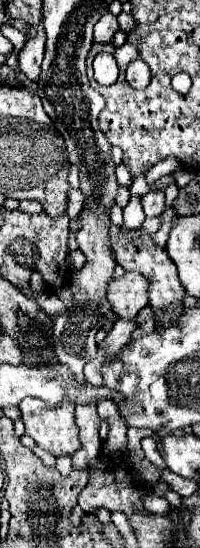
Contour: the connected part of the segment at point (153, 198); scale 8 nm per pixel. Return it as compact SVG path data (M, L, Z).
M162 190L148 192L148 194L142 198L142 208L144 208L146 218L158 218L158 216L166 210L164 192L162 192Z

